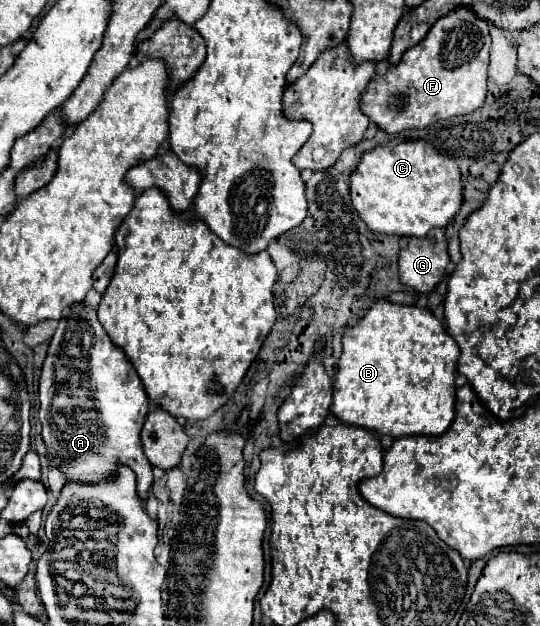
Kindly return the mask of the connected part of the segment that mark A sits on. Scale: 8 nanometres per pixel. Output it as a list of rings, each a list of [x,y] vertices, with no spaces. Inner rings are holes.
[[[85,302],[71,304],[65,310],[65,316],[59,320],[57,332],[51,338],[49,354],[43,364],[43,374],[39,382],[39,420],[43,424],[43,440],[47,446],[47,456],[57,460],[57,466],[69,480],[81,480],[81,482],[97,482],[105,480],[113,470],[115,464],[127,464],[135,476],[137,476],[137,492],[145,500],[147,490],[153,484],[153,466],[143,454],[139,432],[143,428],[145,416],[149,412],[149,398],[143,390],[141,378],[137,376],[133,364],[121,350],[121,346],[115,346],[109,338],[109,334],[103,330],[101,322],[97,320],[97,310],[89,308]],[[75,408],[83,408],[93,412],[93,416],[69,416]]]

